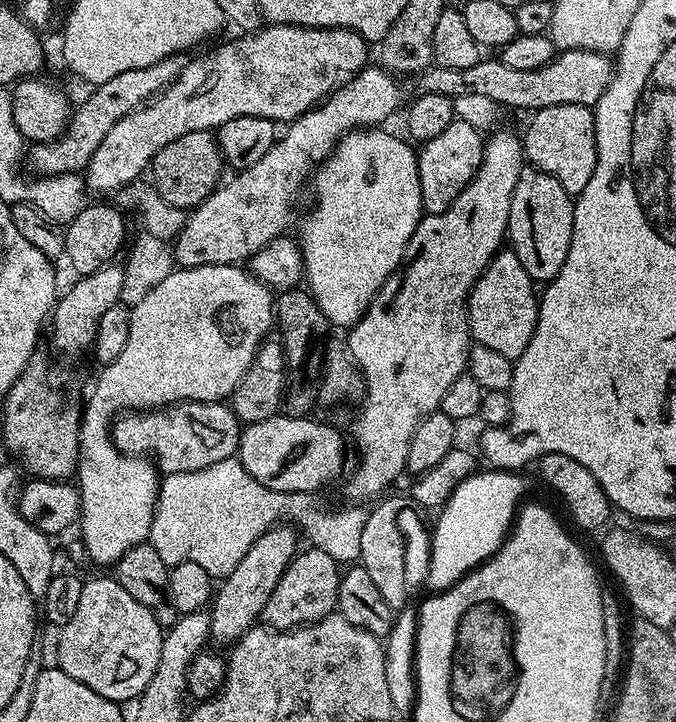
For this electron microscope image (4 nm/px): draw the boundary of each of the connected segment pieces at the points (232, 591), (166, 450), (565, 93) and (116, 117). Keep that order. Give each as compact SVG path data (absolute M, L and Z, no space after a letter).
M292 526L267 529L246 551L238 566L223 577L221 584L224 585L215 589L210 605L210 636L213 641L231 646L263 617L266 602L270 602L270 594L274 594L274 586L278 586L282 574L298 551L296 536L298 537L297 529Z
M185 400L183 404L153 411L151 414L128 414L114 424L116 447L125 454L147 457L150 453L157 469L164 474L182 474L231 460L240 451L242 421L224 402Z
M590 50L561 51L549 64L534 70L513 70L499 58L482 58L474 66L442 68L432 66L419 77L420 92L442 92L453 98L466 94L482 94L508 108L535 110L559 104L577 104L595 109L606 86L614 79L614 60L607 52Z
M179 55L165 56L154 62L154 66L142 66L138 70L125 70L110 78L110 82L102 82L91 89L92 93L80 104L80 109L73 111L68 118L68 127L64 135L45 144L32 144L26 152L26 168L33 177L61 176L67 172L83 173L88 167L90 158L94 158L94 150L102 143L102 138L110 134L116 123L122 122L126 114L135 108L142 108L152 97L164 91L178 78L182 60Z

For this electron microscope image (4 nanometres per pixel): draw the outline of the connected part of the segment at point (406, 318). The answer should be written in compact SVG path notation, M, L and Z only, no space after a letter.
M504 128L501 132L493 131L491 135L484 141L484 153L482 154L482 162L478 166L478 170L474 174L474 178L470 178L470 182L458 194L458 198L454 198L454 202L450 202L450 206L446 210L442 210L442 214L434 214L433 216L425 215L421 219L419 226L414 230L414 234L410 238L410 242L404 251L404 257L400 259L400 267L395 268L390 274L390 278L386 278L386 282L378 290L378 294L372 299L372 305L364 311L364 317L357 324L352 325L347 333L348 342L346 341L346 351L351 357L352 363L359 369L362 377L362 399L360 404L360 413L356 416L356 421L352 424L352 436L356 439L356 448L360 451L360 461L356 464L356 473L352 477L347 477L348 485L345 486L344 492L349 496L347 498L352 502L368 502L371 496L379 497L390 484L394 483L400 475L405 475L408 467L408 455L410 454L410 438L414 438L414 430L418 430L418 426L431 412L437 411L442 402L442 394L446 394L447 388L454 383L454 378L465 375L468 366L468 350L470 347L470 333L468 330L468 296L472 292L472 285L486 270L489 262L495 258L496 253L505 247L506 237L508 234L508 219L510 218L510 198L514 198L514 186L518 186L518 178L526 167L524 159L524 146L519 135L516 136L510 129Z

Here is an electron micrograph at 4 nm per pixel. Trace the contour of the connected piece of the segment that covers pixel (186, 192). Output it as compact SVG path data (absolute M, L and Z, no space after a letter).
M212 132L182 134L182 138L174 138L174 142L158 150L150 165L150 180L160 197L170 202L170 206L193 210L221 183L220 171L225 171L225 168L224 157L220 155Z

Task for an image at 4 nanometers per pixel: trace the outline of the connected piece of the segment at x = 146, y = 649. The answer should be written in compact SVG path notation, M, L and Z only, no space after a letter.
M100 576L97 580L84 580L82 586L82 594L78 601L78 606L74 615L70 617L70 622L66 622L60 629L60 641L58 642L58 666L66 674L70 674L70 678L74 678L77 682L82 682L82 686L90 686L90 690L94 690L94 694L102 694L102 698L110 698L117 702L135 701L142 694L142 690L146 690L146 682L150 682L150 677L154 674L154 669L158 667L158 658L162 655L162 642L164 641L165 629L154 618L154 614L150 614L150 610L146 610L146 606L142 606L142 602L137 602L133 596L126 594L126 590L122 590L122 586L115 580L104 576Z

